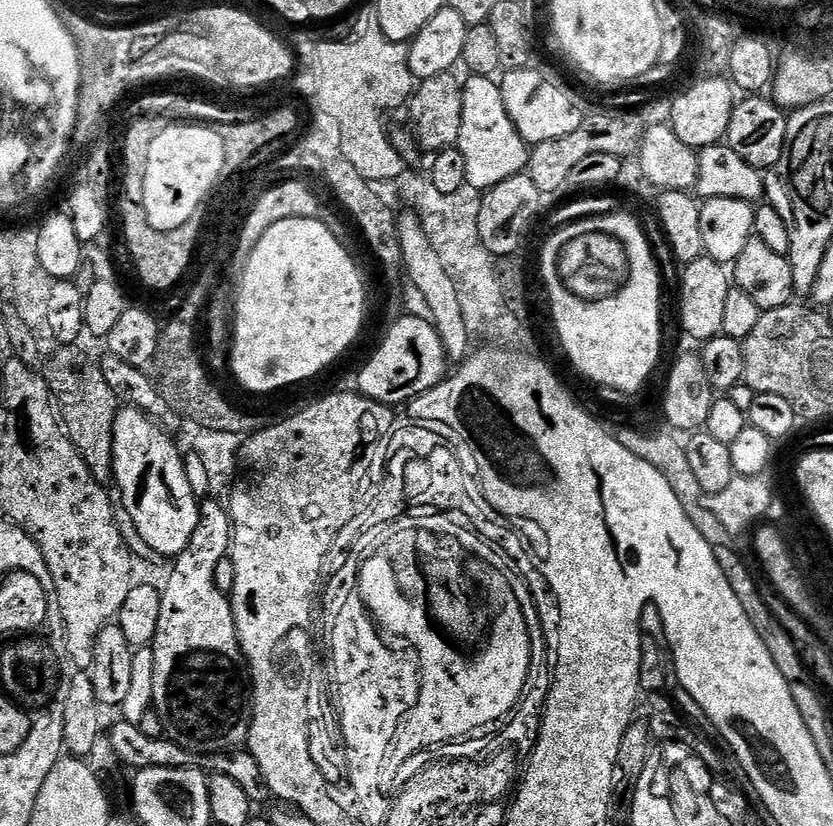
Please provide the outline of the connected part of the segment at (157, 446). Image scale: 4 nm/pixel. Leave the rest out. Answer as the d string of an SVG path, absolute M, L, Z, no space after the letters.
M128 406L121 409L116 417L113 426L114 484L122 490L123 501L134 518L142 542L162 556L175 558L186 550L194 535L200 505L198 497L192 493L177 441L172 441L145 416L141 409Z

